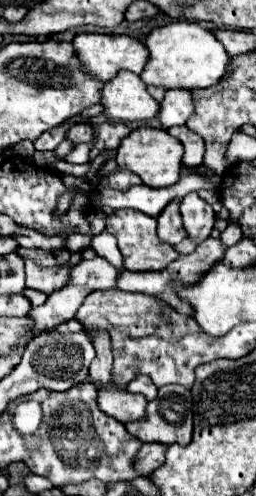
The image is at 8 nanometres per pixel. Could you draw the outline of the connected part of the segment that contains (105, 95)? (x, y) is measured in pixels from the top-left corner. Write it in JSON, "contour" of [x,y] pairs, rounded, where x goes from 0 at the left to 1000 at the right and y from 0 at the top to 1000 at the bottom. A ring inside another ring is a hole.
{"contour":[[[465,143],[449,159],[410,167],[395,183],[410,232],[457,248],[590,244],[621,228],[621,208],[582,192],[574,171],[512,143]]]}

